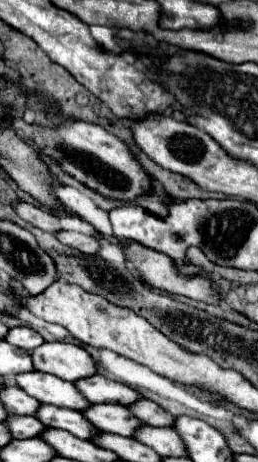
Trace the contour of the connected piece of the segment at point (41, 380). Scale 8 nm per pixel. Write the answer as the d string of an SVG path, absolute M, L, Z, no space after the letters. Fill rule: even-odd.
M42 371L20 373L16 377L16 383L22 391L38 399L40 403L50 403L76 411L82 411L82 407L90 405L86 399L82 399L82 395L78 395L78 389L72 383L62 381L50 373L42 373Z

